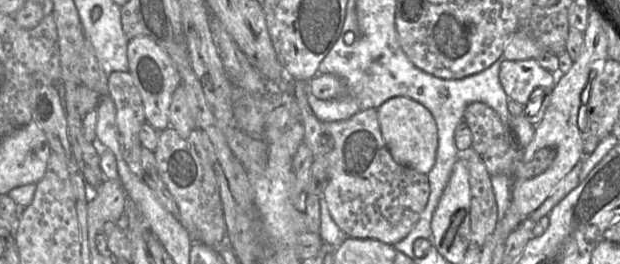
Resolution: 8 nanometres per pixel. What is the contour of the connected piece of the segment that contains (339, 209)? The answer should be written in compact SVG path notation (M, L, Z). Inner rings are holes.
M289 78L304 126L304 142L314 158L327 161L328 182L322 193L330 215L347 237L373 239L394 246L413 229L424 211L430 184L427 174L398 163L382 136L375 108L368 108L340 121L321 121L306 98L308 83Z

